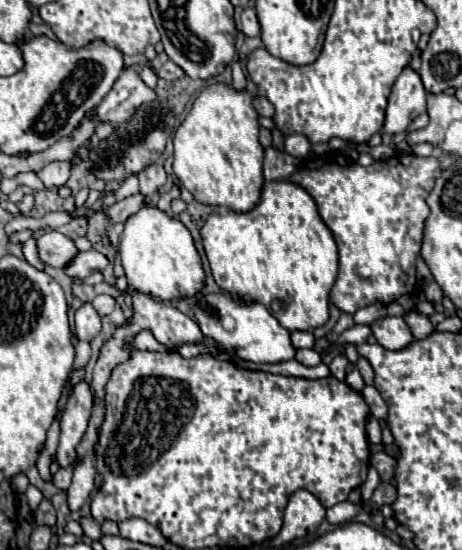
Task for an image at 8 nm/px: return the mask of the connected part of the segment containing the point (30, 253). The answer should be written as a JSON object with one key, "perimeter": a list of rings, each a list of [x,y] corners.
{"perimeter":[[[30,238],[30,240],[24,244],[24,258],[26,258],[34,268],[44,270],[44,264],[42,264],[42,260],[40,260],[40,256],[38,256],[38,246],[36,246],[36,240],[34,240],[34,238]]]}

